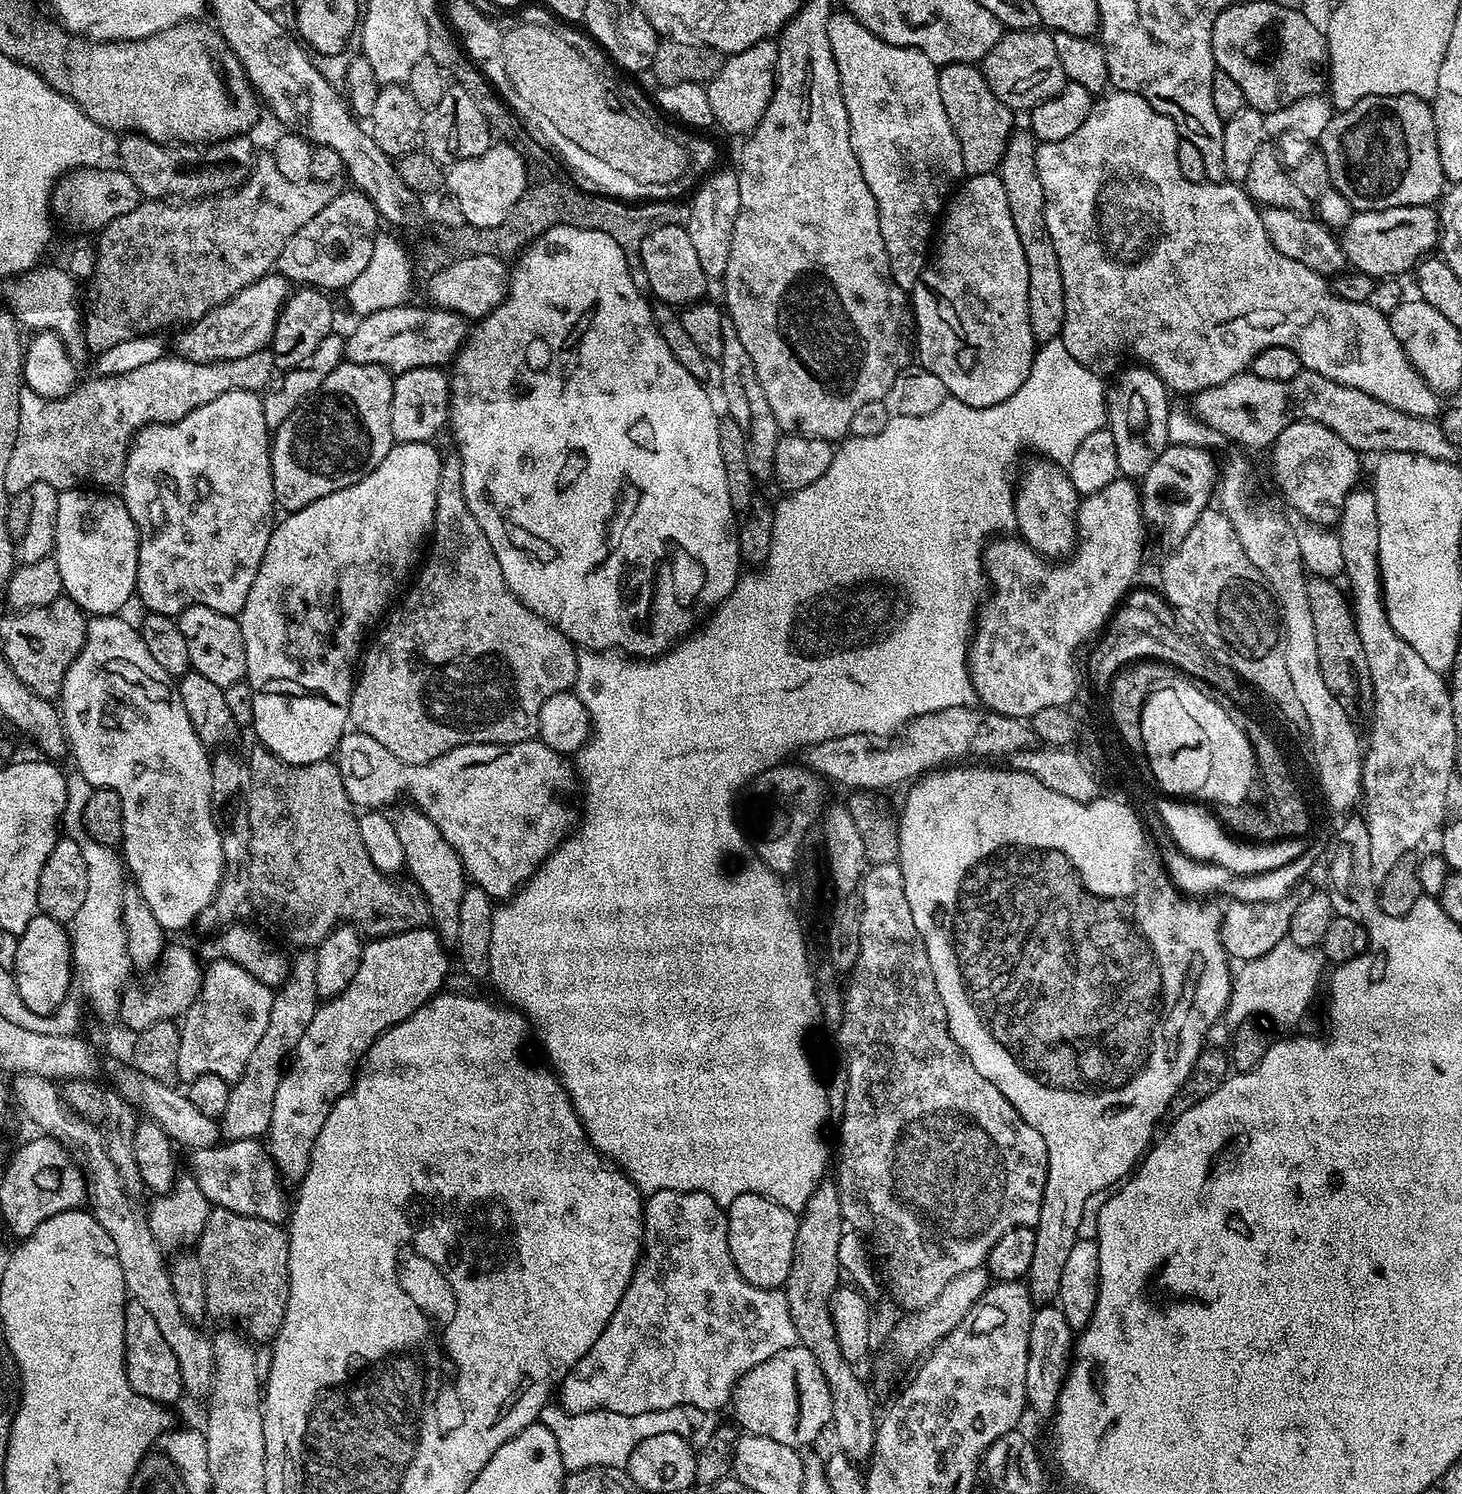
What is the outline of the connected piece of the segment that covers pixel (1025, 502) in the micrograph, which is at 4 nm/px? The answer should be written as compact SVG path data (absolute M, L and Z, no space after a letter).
M1032 458L1024 468L1020 480L1015 481L1014 510L1015 531L1019 539L1029 544L1037 554L1053 562L1072 555L1076 546L1076 511L1080 508L1074 482L1070 482L1067 471L1047 458Z

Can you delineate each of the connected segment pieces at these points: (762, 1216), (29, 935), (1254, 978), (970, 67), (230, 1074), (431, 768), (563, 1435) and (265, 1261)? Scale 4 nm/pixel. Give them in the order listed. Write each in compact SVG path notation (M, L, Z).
M751 1192L734 1198L734 1202L727 1205L726 1215L730 1254L742 1278L759 1288L783 1289L795 1258L797 1213L786 1210L770 1198Z
M43 914L30 919L30 924L18 938L18 954L14 966L10 969L16 980L17 992L21 1002L30 1010L40 1014L40 1000L48 996L69 997L68 987L74 984L73 954L70 932L61 921Z
M1289 938L1278 942L1260 958L1245 961L1233 975L1231 998L1222 1017L1224 1034L1230 1036L1242 1022L1262 1014L1280 1028L1293 1029L1305 1013L1306 1006L1317 995L1320 976L1327 966L1323 948L1298 946Z
M945 64L939 73L938 94L942 97L946 118L950 118L950 126L954 126L958 146L962 146L965 173L977 176L996 172L1006 154L1008 139L1014 131L1013 109L994 98L994 90L990 90L983 71L976 64Z
M213 959L208 968L205 967L202 972L202 979L200 982L200 992L196 995L196 1000L192 1005L189 1006L188 1011L184 1013L182 1017L182 1023L178 1028L178 1041L180 1040L180 1045L175 1045L174 1048L174 1060L176 1056L176 1072L181 1076L184 1082L198 1078L202 1074L218 1074L218 1078L222 1078L226 1081L237 1080L242 1074L242 1070L246 1070L246 1062L250 1058L250 1054L254 1054L254 1046L258 1046L258 1042L262 1039L262 1034L266 1030L266 1022L270 1022L270 1010L272 1009L272 998L274 995L273 989L264 985L262 982L254 978L250 973L247 973L242 965L236 965L234 961L225 959Z
M355 730L345 731L344 737L341 738L340 744L336 747L334 753L336 769L342 774L342 786L346 786L346 794L350 797L352 803L356 805L357 809L383 809L385 807L383 804L392 804L399 796L404 796L408 792L409 798L412 799L409 801L419 808L420 811L424 812L426 818L430 818L430 822L434 822L434 826L442 832L442 838L446 838L446 842L450 842L450 846L458 854L458 858L462 862L467 879L496 902L503 902L509 896L515 894L517 888L535 874L541 862L560 845L561 840L569 835L568 819L572 816L572 791L577 791L578 776L574 771L573 765L569 761L567 764L564 760L567 759L561 753L550 750L550 746L543 744L539 738L533 738L526 742L514 742L513 744L467 744L466 746L458 746L454 750L450 750L425 764L407 764L398 758L394 758L394 754L390 754L390 750L386 750L386 746L381 746L378 742L374 742L374 738L370 738L366 734Z
M549 1402L540 1412L539 1423L544 1424L558 1441L565 1469L577 1472L587 1468L624 1468L638 1442L646 1442L646 1438L654 1438L654 1434L691 1437L692 1420L687 1415L691 1416L684 1408L654 1410L646 1414L614 1414L606 1410L568 1412L559 1403Z
M213 1207L208 1213L206 1218L206 1224L202 1226L202 1232L200 1237L196 1240L194 1245L194 1251L198 1262L202 1262L202 1274L206 1280L206 1306L207 1315L213 1316L216 1320L233 1320L235 1327L239 1329L241 1333L249 1341L252 1342L268 1342L271 1341L278 1334L278 1330L282 1326L284 1321L284 1315L286 1314L286 1306L288 1305L288 1233L279 1224L271 1224L266 1222L262 1218L257 1216L247 1216L246 1214L238 1214L237 1212L231 1212L225 1208Z

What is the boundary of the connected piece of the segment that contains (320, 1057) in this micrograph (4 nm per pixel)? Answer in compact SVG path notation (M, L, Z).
M428 926L406 930L393 936L369 939L364 944L364 953L358 962L358 974L350 978L346 990L325 999L317 1007L314 1018L310 1018L310 1026L306 1026L306 1034L298 1038L298 1046L292 1051L285 1070L280 1075L278 1094L274 1094L274 1110L270 1114L270 1126L266 1133L266 1147L285 1181L303 1180L310 1162L312 1143L314 1138L318 1138L318 1130L322 1130L322 1122L326 1122L337 1098L351 1088L354 1065L363 1061L364 1054L372 1047L372 1043L388 1028L393 1028L395 1024L414 1014L414 1010L418 1010L445 987L448 956L443 947L445 945L440 937Z

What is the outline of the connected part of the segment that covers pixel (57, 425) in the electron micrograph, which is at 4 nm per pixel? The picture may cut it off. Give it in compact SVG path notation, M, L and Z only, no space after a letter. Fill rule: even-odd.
M263 350L237 360L196 364L177 354L147 362L136 370L110 377L93 375L56 399L24 390L20 421L7 477L9 493L26 492L34 482L50 482L57 490L115 485L124 472L124 459L133 436L147 424L173 424L190 410L214 402L230 390L259 393L273 379L272 353Z

